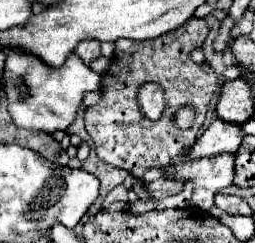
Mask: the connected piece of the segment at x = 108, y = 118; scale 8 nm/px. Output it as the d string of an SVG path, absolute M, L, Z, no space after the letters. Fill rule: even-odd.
M191 18L187 20L187 24L183 24L183 28L177 28L175 32L169 32L167 36L159 36L159 40L117 40L115 42L115 56L113 62L109 66L109 70L103 74L103 86L101 86L101 102L97 106L89 106L85 112L85 128L89 132L89 136L95 142L95 150L97 156L117 168L123 168L127 172L131 172L133 176L133 186L141 186L143 182L143 174L149 168L163 168L165 170L165 178L169 180L181 180L181 182L193 182L193 202L191 206L201 208L201 210L209 210L213 206L213 196L221 190L233 184L233 162L235 156L233 154L217 154L211 158L197 158L197 160L189 160L189 150L191 150L191 130L179 130L175 128L175 112L179 108L179 100L185 100L183 96L179 98L179 92L183 92L183 78L217 78L217 74L213 72L213 68L209 68L207 64L195 64L191 60L191 52L199 46L203 46L205 38L207 38L207 24L205 20L199 18ZM145 82L157 82L165 94L167 94L167 106L163 116L157 122L149 122L139 106L137 106L137 90L141 84Z

